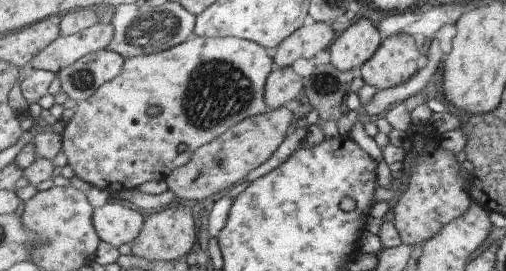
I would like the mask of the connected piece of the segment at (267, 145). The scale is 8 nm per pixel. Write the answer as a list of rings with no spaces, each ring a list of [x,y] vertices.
[[[279,107],[271,108],[265,113],[233,125],[227,133],[223,133],[208,145],[203,145],[203,148],[197,149],[187,165],[175,169],[166,180],[168,190],[183,200],[196,202],[217,195],[229,187],[233,188],[233,185],[236,186],[239,181],[250,176],[257,167],[261,167],[265,161],[271,159],[271,155],[281,147],[281,143],[289,133],[289,127],[296,120],[291,108]]]

